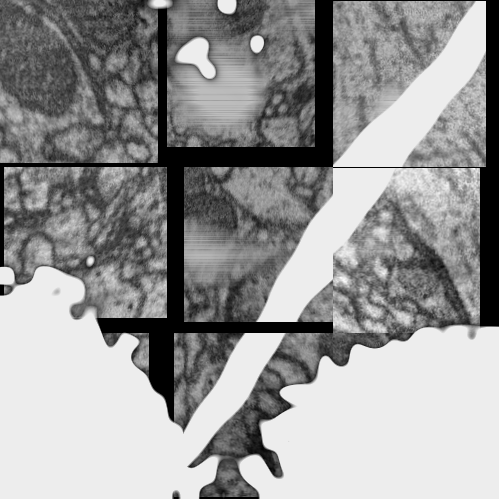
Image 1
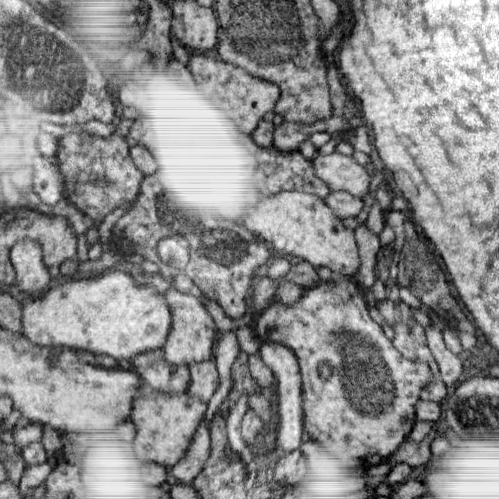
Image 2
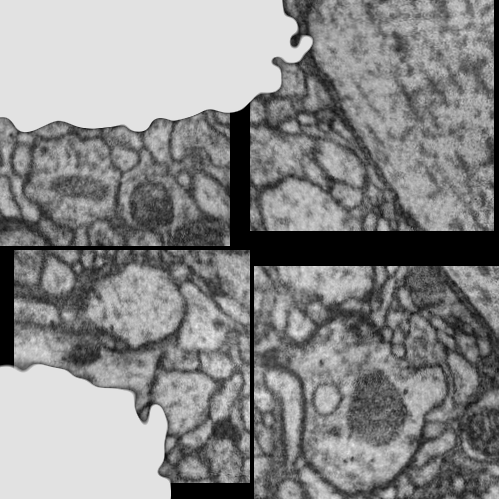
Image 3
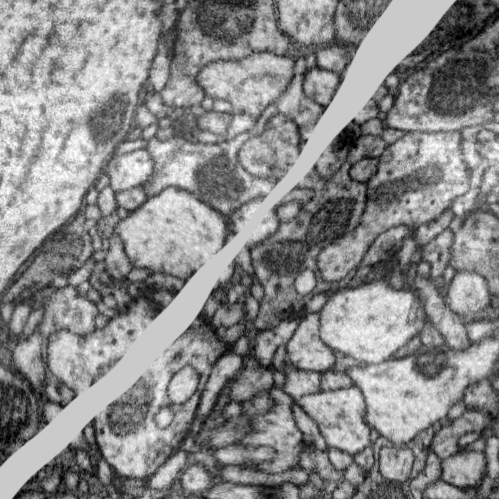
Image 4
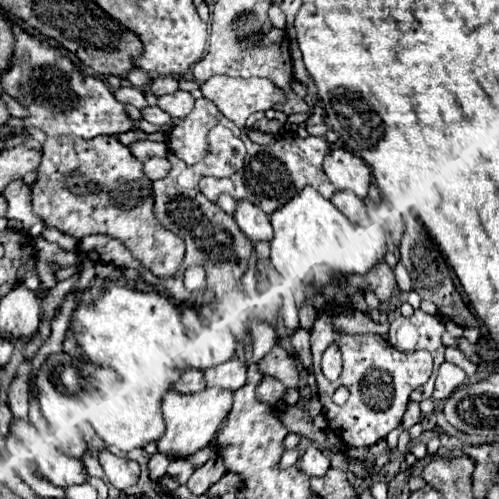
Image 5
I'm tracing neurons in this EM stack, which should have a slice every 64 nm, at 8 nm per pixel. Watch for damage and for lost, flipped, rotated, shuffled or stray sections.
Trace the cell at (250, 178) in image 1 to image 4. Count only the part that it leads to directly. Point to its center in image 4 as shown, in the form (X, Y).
(176, 234)

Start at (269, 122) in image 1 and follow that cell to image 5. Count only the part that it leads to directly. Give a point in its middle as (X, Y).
(345, 169)

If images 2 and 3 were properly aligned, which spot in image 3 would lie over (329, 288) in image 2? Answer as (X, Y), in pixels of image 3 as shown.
(342, 316)

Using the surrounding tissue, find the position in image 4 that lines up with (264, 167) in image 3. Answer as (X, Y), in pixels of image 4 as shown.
(219, 182)

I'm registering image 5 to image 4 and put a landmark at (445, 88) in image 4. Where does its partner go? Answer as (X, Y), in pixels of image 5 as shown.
(59, 86)

